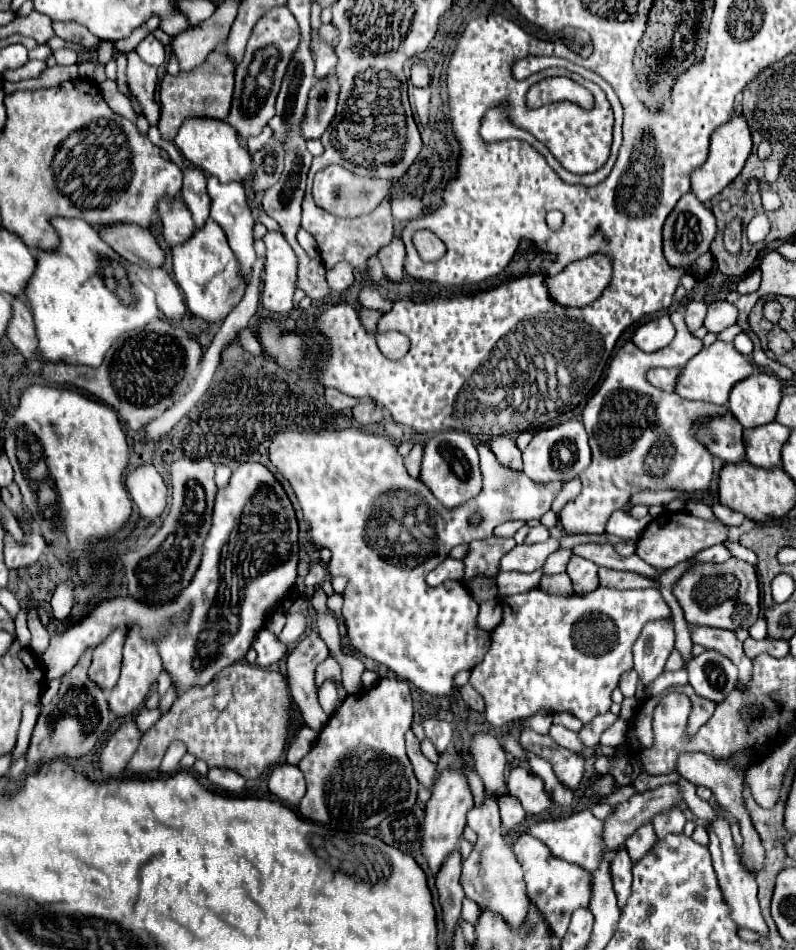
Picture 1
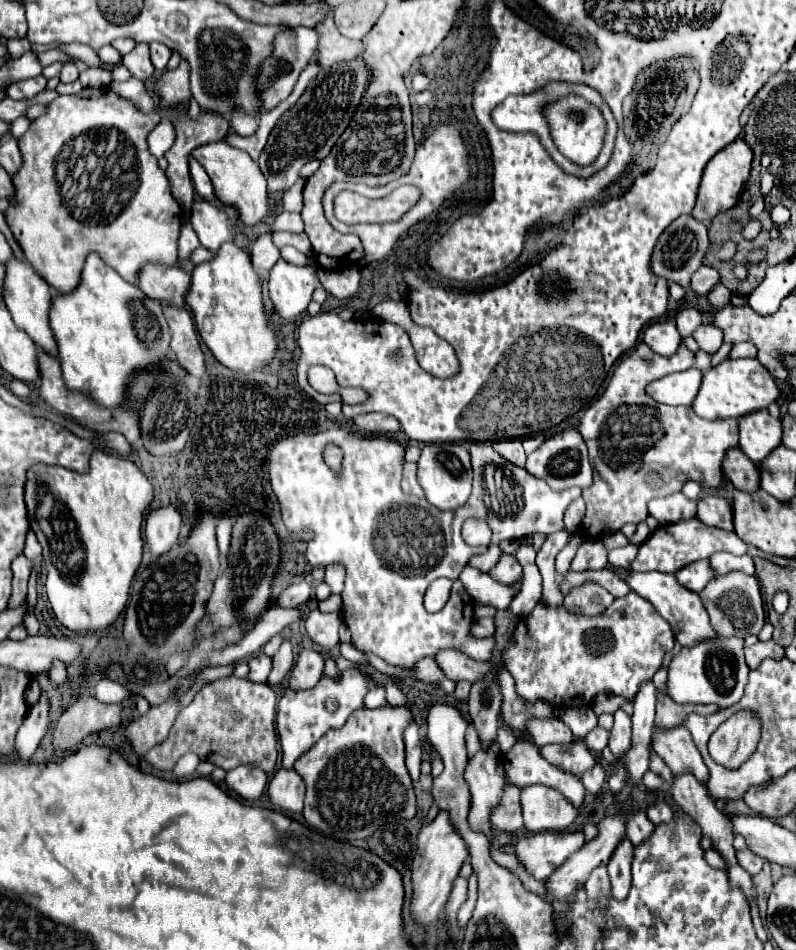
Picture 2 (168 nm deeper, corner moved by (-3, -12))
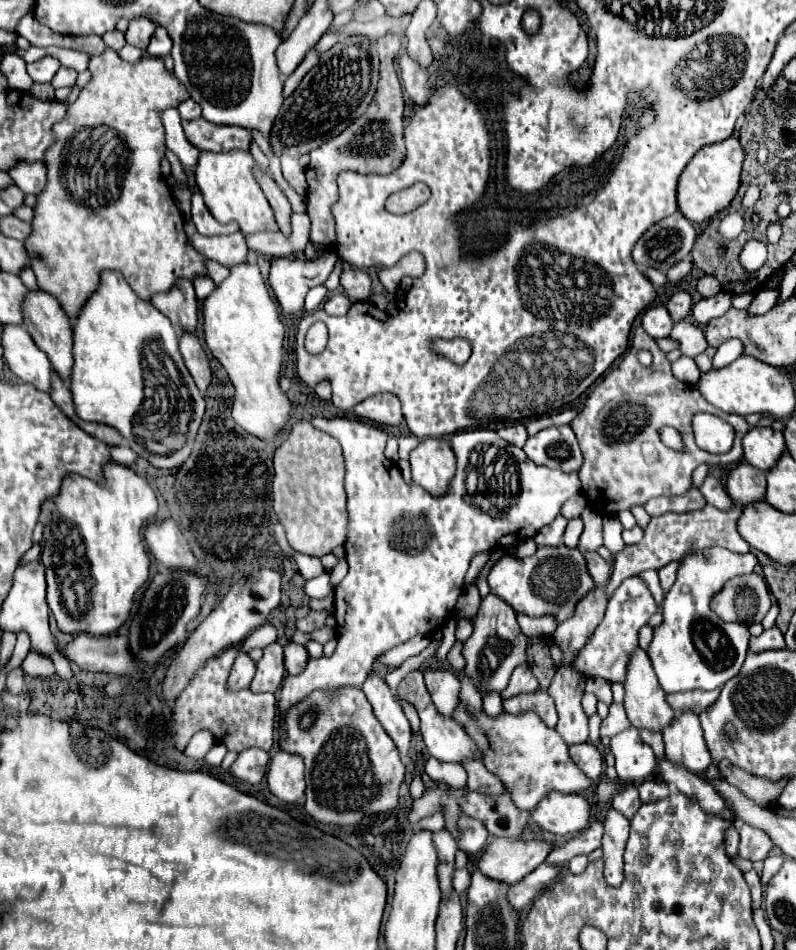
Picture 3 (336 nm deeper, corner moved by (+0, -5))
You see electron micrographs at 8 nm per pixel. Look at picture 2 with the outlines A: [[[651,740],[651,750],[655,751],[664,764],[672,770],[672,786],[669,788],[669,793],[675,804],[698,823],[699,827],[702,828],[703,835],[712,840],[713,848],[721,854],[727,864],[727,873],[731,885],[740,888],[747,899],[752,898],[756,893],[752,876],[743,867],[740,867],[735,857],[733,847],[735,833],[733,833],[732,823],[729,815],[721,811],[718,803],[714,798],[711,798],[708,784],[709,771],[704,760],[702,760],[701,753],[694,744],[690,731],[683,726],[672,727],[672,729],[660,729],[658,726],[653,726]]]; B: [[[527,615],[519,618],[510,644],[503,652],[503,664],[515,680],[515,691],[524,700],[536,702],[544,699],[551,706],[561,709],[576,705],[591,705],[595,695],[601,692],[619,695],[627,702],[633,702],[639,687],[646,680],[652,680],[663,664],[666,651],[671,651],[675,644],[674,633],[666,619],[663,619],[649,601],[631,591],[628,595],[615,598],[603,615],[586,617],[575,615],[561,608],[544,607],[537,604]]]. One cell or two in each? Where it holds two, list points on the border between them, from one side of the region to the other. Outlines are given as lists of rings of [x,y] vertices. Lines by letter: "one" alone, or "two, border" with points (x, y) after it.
A: two, border (672, 774), (688, 769), (696, 777), (703, 779), (707, 783)
B: one

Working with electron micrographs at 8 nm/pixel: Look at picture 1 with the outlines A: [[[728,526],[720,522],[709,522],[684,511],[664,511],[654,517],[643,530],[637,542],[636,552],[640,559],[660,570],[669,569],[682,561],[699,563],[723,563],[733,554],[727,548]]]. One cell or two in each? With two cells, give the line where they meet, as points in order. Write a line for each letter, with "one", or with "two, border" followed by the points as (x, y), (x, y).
A: two, border (725, 543), (719, 542), (707, 546), (692, 559)

